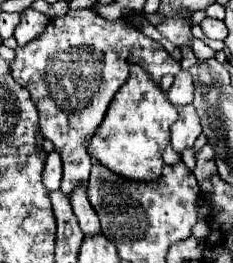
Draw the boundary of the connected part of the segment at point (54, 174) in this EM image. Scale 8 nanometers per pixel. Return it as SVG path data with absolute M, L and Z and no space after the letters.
M51 151L47 155L45 161L45 171L43 171L43 185L47 191L57 191L61 185L61 177L63 177L63 169L61 169L61 157Z

